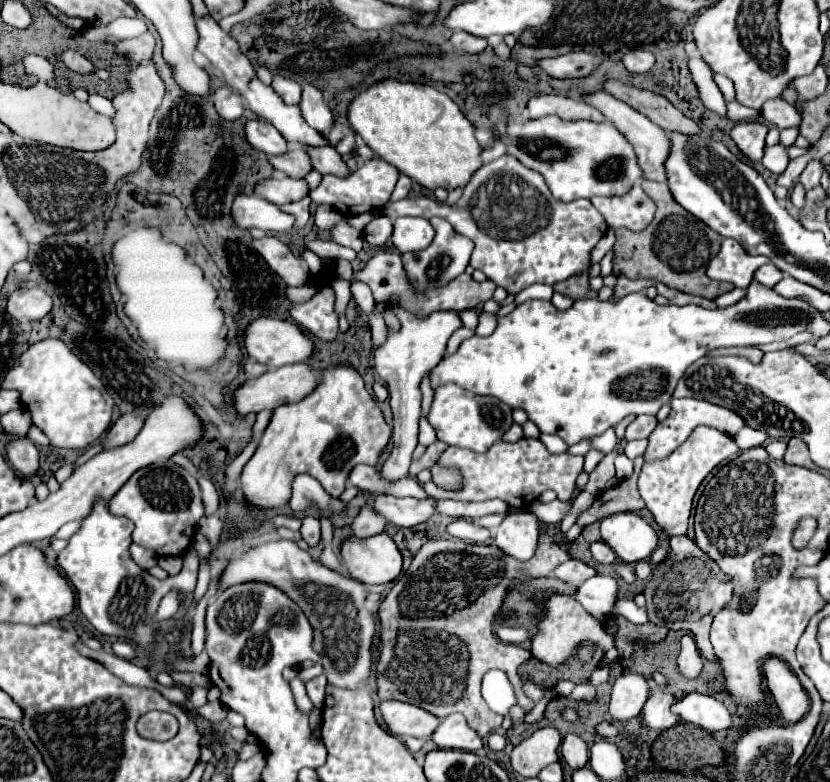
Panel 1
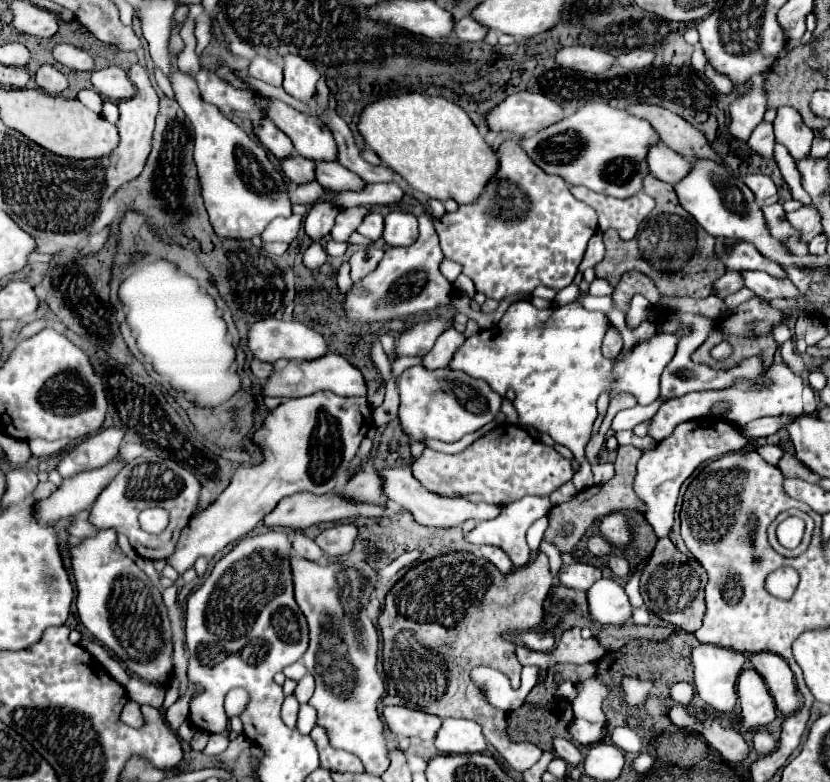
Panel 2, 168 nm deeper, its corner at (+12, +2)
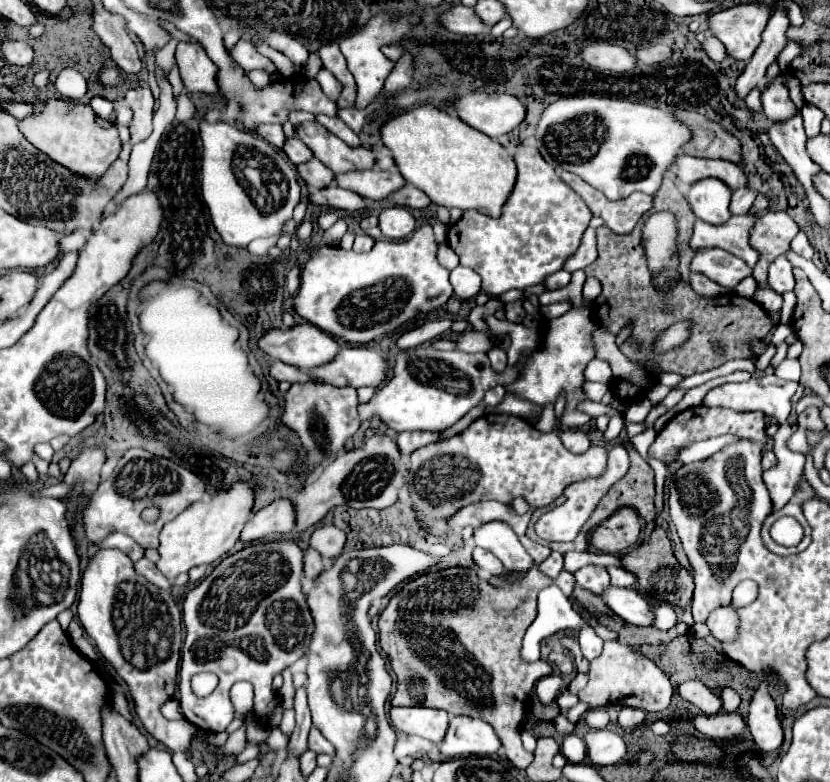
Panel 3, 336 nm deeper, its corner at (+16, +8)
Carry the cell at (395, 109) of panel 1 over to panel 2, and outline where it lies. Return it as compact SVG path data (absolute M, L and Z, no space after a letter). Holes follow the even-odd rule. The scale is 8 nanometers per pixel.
M424 93L380 97L362 109L358 131L382 163L432 199L472 203L498 167L494 149L484 141L470 117L444 97Z

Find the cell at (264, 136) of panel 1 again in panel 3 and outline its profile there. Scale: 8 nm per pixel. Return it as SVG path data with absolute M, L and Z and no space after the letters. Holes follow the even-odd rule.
M294 137L294 139L286 139L284 153L288 155L288 159L290 159L294 165L308 163L308 161L314 157L314 153L312 153L312 151L310 151L298 137Z

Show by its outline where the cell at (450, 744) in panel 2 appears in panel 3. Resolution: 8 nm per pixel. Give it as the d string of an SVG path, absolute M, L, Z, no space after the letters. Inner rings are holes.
M454 717L450 721L448 733L440 745L440 753L448 759L460 757L490 757L498 753L500 739L492 725L482 719Z

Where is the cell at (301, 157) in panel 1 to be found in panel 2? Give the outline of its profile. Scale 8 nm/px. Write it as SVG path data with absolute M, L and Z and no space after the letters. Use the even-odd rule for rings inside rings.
M292 153L292 157L284 157L280 159L280 167L282 167L282 173L296 185L300 183L306 183L306 181L312 181L314 179L314 167L316 163L306 159L306 157L300 157L298 153Z

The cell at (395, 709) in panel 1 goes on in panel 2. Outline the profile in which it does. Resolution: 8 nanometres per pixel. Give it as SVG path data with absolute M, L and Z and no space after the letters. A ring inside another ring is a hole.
M384 707L382 717L392 733L418 737L422 741L432 741L442 723L442 719L436 715L428 715L424 711L408 707Z

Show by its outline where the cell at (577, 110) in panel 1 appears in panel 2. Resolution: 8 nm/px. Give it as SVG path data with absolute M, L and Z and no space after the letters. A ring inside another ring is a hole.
M520 91L506 97L488 117L488 127L494 133L500 131L516 131L520 135L532 131L546 129L556 121L564 119L564 109L540 93Z

